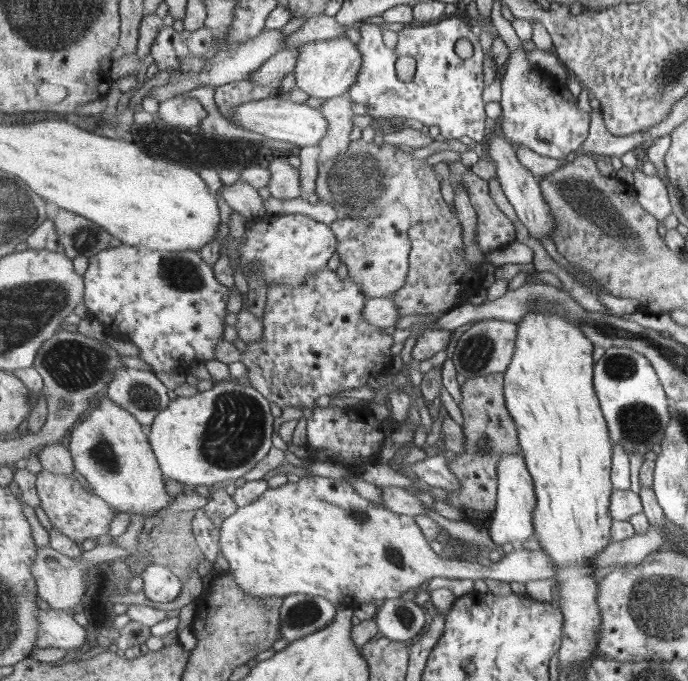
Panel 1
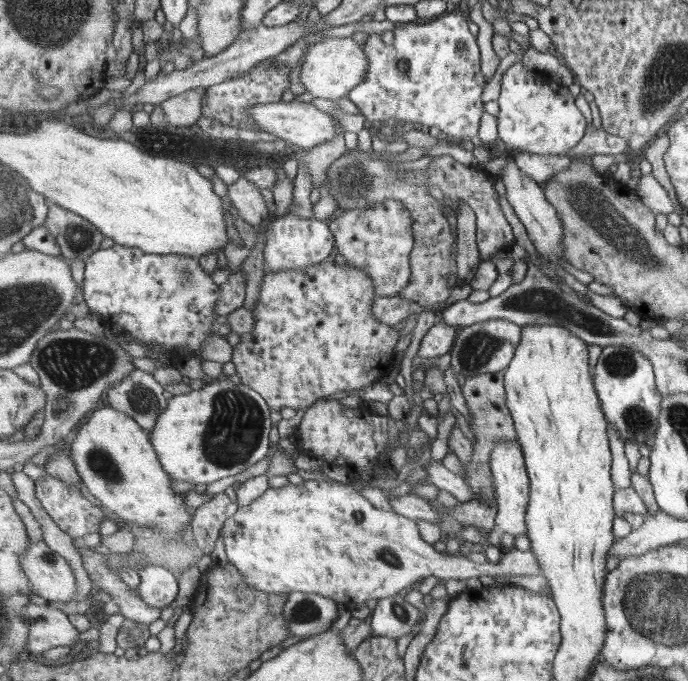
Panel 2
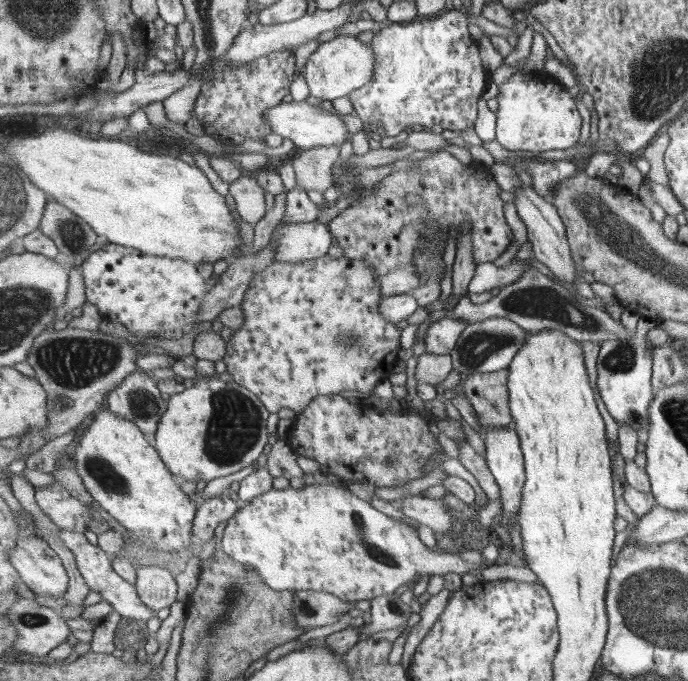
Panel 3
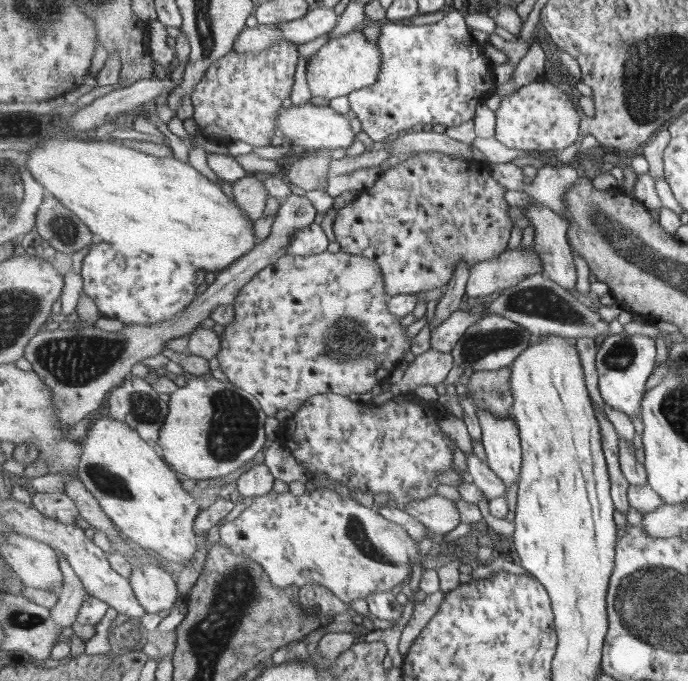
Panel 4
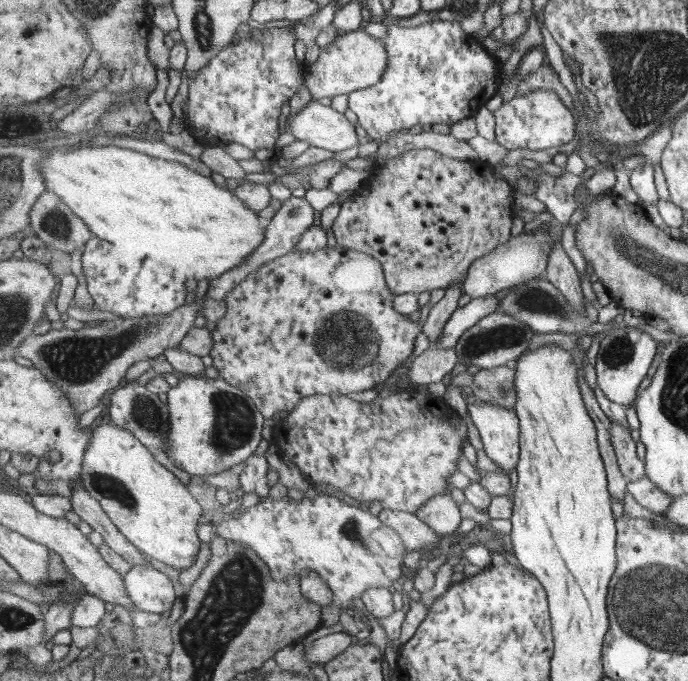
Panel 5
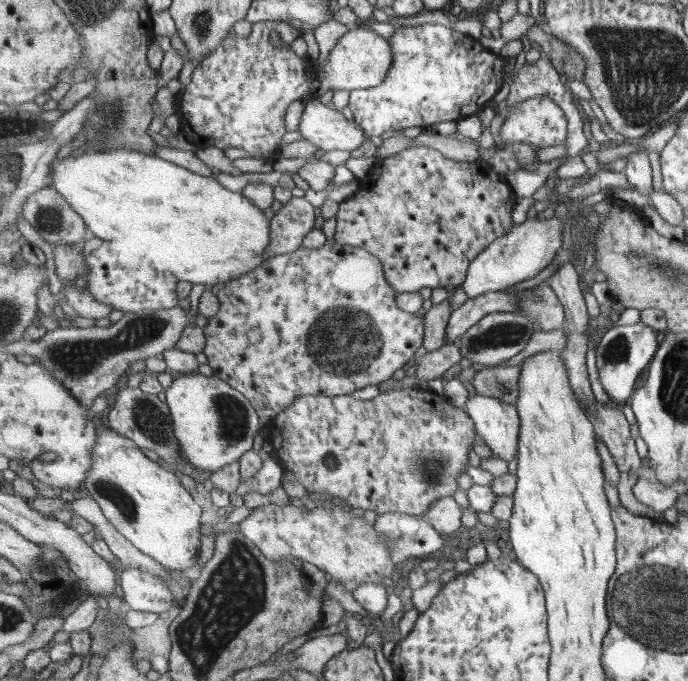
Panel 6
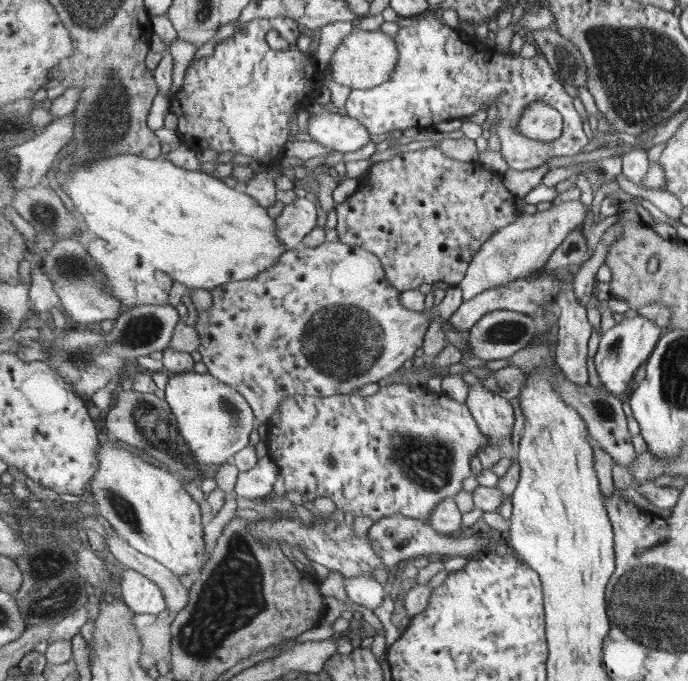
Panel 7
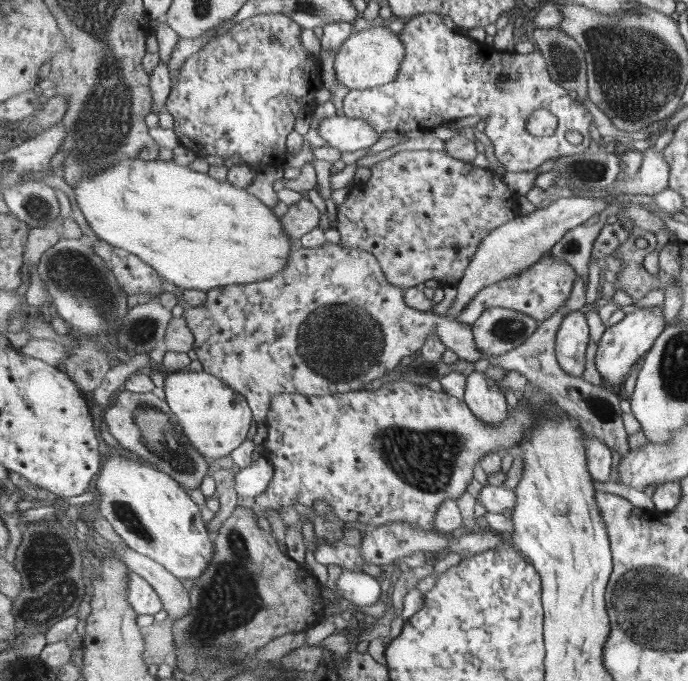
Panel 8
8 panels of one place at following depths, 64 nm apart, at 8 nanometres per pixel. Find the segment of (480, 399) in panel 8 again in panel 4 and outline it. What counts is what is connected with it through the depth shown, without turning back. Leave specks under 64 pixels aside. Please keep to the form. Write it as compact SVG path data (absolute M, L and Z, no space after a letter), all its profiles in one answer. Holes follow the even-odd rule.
M476 407L476 410L476 415L479 416L479 422L481 422L483 430L481 441L487 455L487 464L500 476L508 487L513 486L515 483L519 486L523 466L523 454L522 439L520 438L517 419L515 419L513 414L509 414L507 417L499 417L487 409L481 409L481 407Z

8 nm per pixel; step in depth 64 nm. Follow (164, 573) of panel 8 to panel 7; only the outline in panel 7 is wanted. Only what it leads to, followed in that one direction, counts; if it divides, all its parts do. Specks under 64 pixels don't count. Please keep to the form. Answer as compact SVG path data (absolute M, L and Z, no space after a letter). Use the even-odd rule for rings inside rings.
M117 532L105 537L109 551L126 569L137 570L161 586L167 598L168 611L181 613L189 604L189 590L181 584L177 575L161 562L138 552L131 547Z

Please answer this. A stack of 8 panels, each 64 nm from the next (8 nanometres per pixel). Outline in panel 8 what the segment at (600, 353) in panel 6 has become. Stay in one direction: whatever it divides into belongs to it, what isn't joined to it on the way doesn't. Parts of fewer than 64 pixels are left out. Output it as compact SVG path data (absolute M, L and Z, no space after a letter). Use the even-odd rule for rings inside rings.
M656 305L629 312L621 321L608 327L597 344L595 355L595 364L600 376L605 378L608 384L622 388L627 375L631 372L631 366L639 358L644 358L668 325L663 305Z

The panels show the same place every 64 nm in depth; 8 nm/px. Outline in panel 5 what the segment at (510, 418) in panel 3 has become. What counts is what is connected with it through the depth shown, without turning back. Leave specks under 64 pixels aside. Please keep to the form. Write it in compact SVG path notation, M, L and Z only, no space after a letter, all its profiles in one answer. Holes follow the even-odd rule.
M511 364L477 371L468 379L473 399L513 409L517 402L515 374L517 370Z

